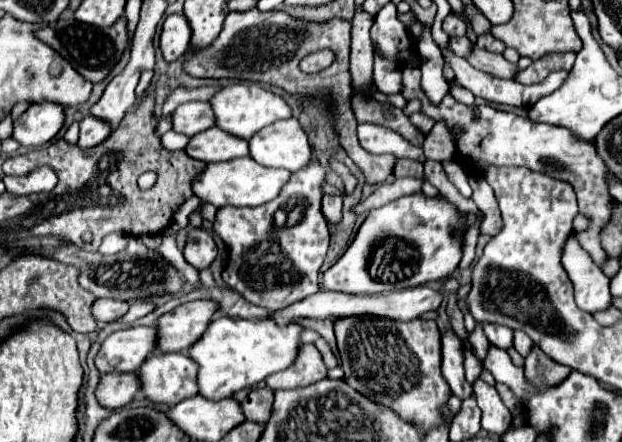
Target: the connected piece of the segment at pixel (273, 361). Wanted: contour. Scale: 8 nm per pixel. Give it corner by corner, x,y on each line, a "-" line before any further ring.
219,316
215,318
209,328
205,330
205,334
191,346
189,350
189,358
199,366
197,372
197,386
199,386
199,394
207,400
223,400
223,398
231,398
235,392
243,390
243,388
251,388
257,382
261,382
263,378
285,370
293,360
295,360
295,352
299,348
299,334
301,334
301,326
299,324
289,324
289,326
275,326
273,320
269,318
261,318
261,320
231,320
227,316

